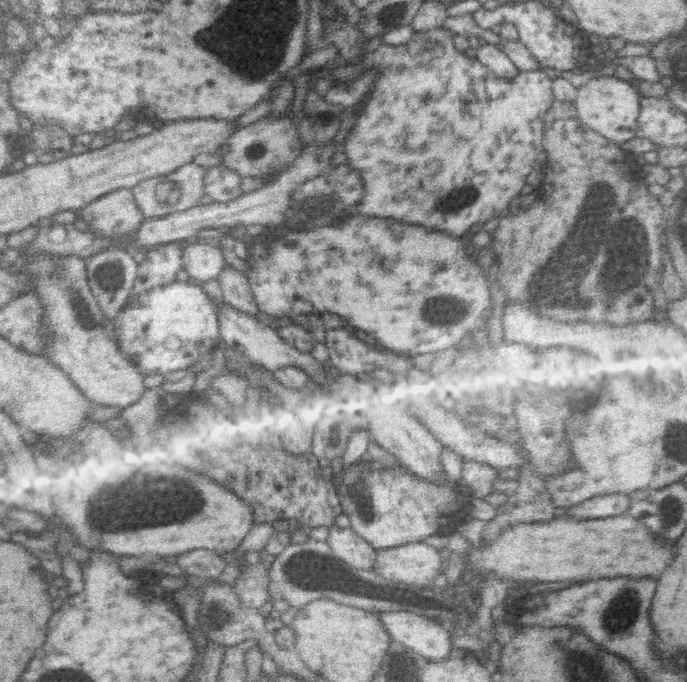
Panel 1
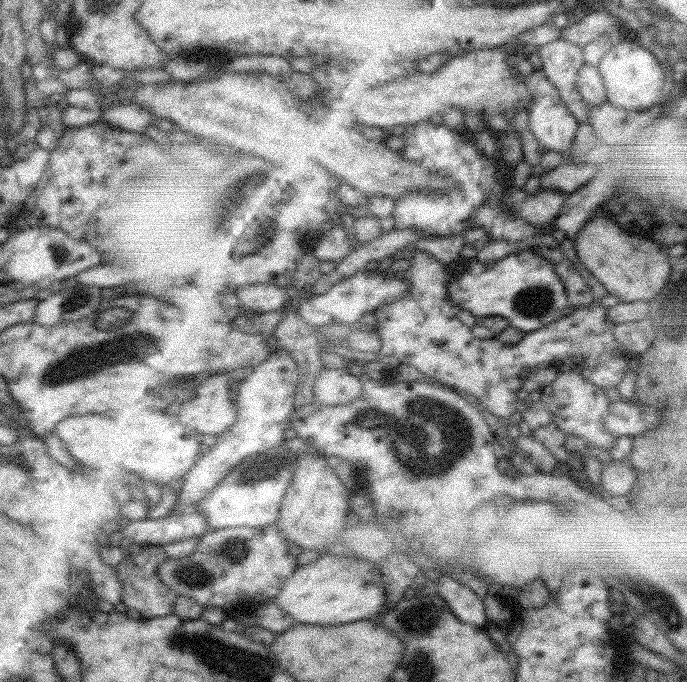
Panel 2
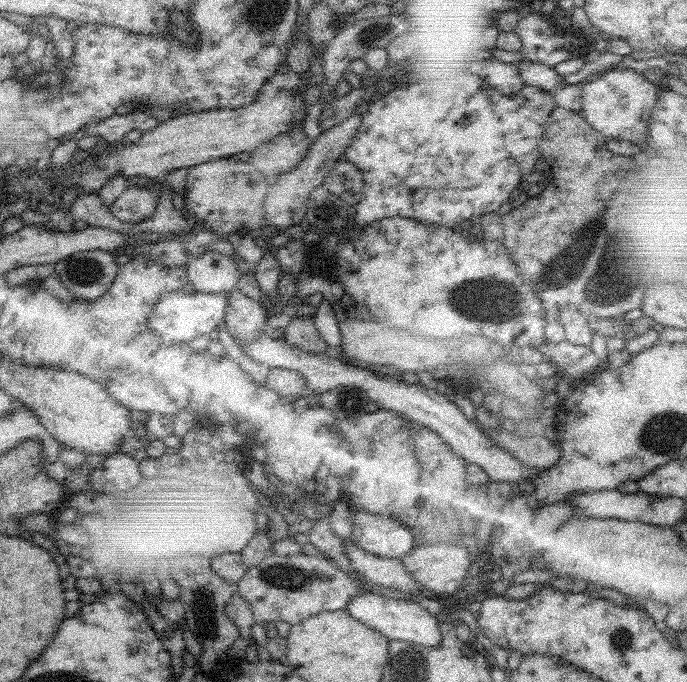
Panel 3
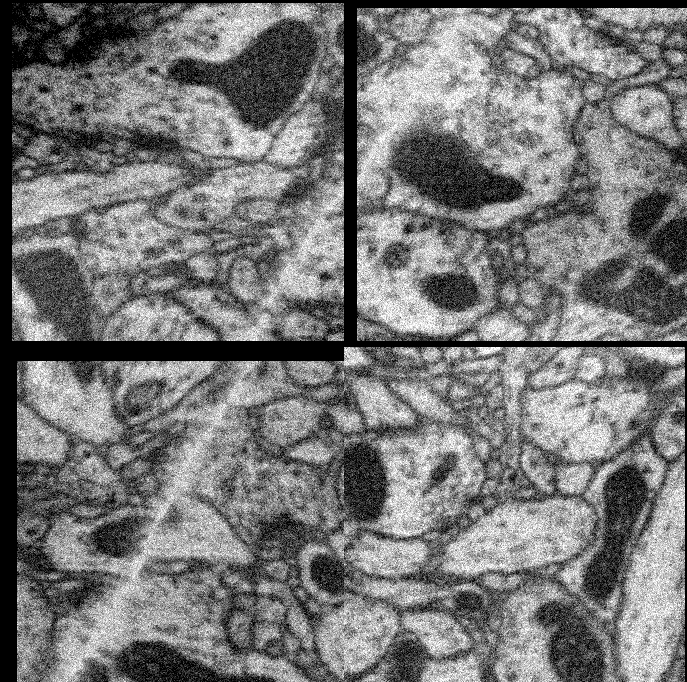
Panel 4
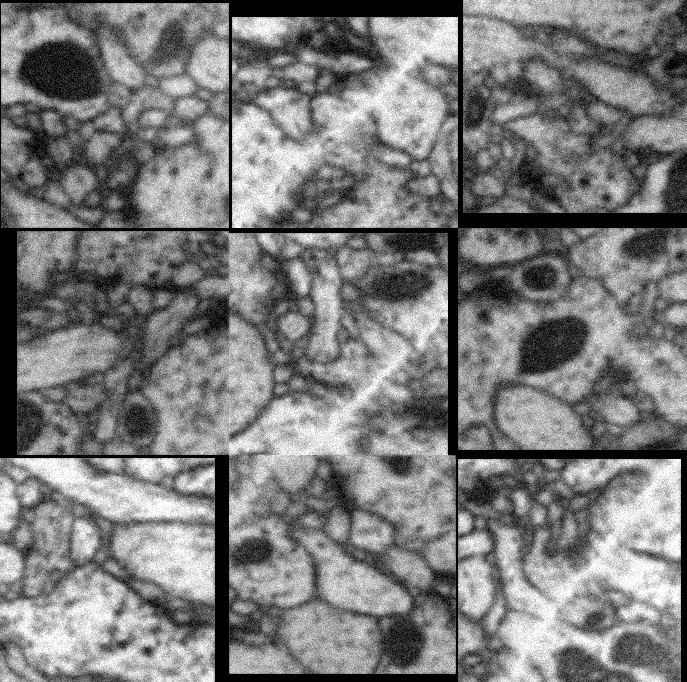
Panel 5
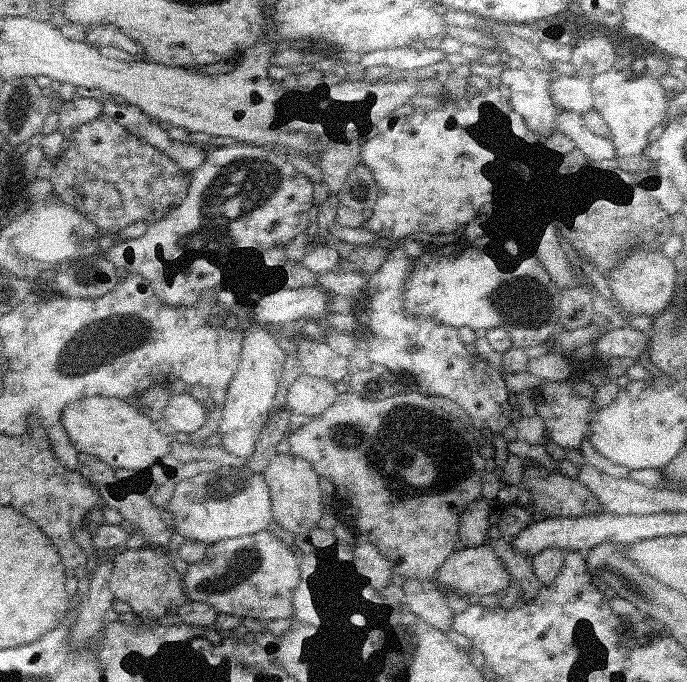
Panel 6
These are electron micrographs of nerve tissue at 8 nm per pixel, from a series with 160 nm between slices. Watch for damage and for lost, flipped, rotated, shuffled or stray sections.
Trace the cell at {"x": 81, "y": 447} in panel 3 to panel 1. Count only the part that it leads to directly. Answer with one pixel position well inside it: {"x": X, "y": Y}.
{"x": 39, "y": 398}

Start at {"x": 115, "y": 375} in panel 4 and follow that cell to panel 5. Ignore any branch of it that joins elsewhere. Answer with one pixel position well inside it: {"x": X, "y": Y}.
{"x": 479, "y": 543}

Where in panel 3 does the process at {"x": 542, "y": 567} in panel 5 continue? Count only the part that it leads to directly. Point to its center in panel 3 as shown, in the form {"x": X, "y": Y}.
{"x": 302, "y": 333}

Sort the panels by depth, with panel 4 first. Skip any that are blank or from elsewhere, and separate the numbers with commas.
4, 1, 3, 5, 6, 2

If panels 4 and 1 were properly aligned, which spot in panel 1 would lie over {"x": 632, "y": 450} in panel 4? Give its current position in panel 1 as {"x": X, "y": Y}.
{"x": 676, "y": 476}

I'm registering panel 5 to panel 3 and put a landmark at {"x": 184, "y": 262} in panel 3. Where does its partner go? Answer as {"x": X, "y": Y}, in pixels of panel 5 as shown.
{"x": 644, "y": 269}

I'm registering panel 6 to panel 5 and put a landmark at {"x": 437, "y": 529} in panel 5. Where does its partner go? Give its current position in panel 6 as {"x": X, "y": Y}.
{"x": 433, "y": 545}

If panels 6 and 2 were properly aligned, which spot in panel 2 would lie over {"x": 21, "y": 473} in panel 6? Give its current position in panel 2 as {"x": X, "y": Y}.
{"x": 6, "y": 483}

